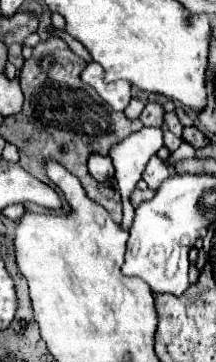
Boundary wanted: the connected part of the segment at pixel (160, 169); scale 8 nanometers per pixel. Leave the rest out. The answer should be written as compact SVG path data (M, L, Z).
M156 155L148 161L148 165L142 173L142 179L148 183L148 189L152 189L152 191L156 191L162 185L162 181L168 177L170 177L170 171L168 171L166 163L162 159L158 159Z

